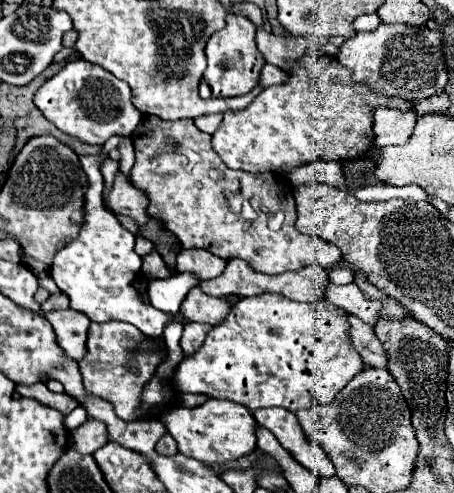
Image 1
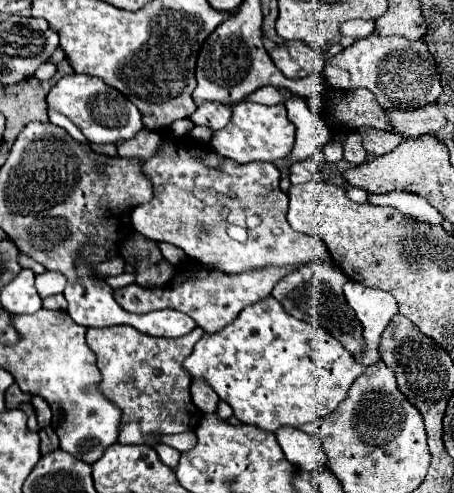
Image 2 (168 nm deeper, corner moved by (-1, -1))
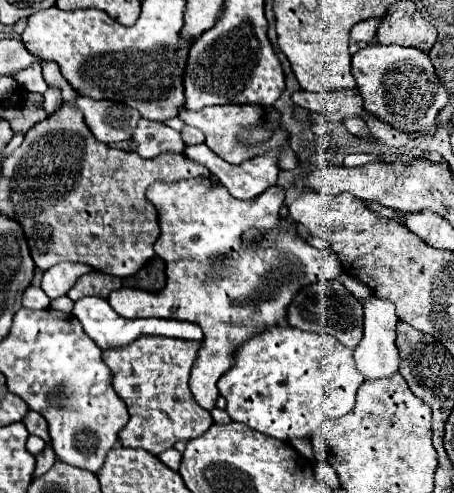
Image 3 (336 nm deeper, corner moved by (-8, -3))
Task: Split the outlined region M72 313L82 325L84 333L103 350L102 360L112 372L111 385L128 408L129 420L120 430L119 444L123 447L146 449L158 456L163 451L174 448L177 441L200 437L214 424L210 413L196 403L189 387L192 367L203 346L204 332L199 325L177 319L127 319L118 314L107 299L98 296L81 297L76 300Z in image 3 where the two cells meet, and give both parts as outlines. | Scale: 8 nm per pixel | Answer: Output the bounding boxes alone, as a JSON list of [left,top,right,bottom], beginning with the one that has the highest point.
[[73,296,204,350],[102,336,214,456]]

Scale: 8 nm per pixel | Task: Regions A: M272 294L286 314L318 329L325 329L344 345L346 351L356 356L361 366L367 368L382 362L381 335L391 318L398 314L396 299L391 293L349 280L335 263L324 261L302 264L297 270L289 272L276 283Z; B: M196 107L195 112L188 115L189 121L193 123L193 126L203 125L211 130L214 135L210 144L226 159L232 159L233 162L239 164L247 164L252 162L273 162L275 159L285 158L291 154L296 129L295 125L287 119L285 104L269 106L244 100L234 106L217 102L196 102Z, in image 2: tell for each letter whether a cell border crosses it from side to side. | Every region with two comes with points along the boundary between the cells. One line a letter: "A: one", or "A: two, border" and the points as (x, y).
A: two, border (350, 280), (342, 286), (342, 291), (361, 325), (364, 341), (356, 356)
B: two, border (232, 106), (230, 118), (214, 134)

